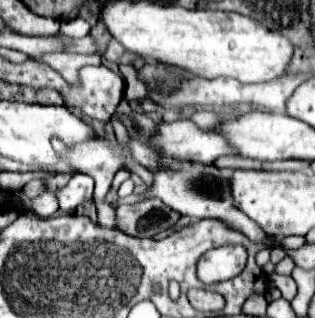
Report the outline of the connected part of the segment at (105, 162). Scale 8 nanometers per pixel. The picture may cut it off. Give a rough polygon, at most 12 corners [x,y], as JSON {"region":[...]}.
{"region":[[104,139],[76,147],[54,141],[62,159],[96,181],[104,201],[120,169],[120,145]]}

